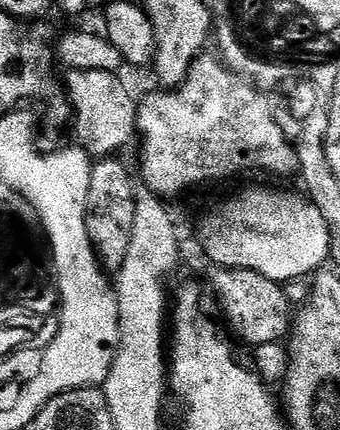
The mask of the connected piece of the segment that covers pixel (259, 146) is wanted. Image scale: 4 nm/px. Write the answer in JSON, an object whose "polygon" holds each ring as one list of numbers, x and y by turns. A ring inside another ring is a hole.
{"polygon":[[208,56,197,57,179,89,148,93,139,98,136,106,138,145,140,141,138,177,143,188,161,199,180,197,203,181,228,181,239,173,277,173,284,177,300,168,293,138,272,114,272,105,264,98,267,96,247,77,229,69,219,56]]}

